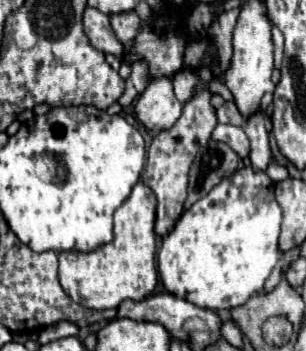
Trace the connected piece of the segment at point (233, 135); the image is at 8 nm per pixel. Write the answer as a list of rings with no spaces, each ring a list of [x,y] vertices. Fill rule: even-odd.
[[[216,125],[212,139],[228,143],[240,157],[246,157],[250,153],[250,141],[246,141],[246,133],[242,127],[236,125]]]

